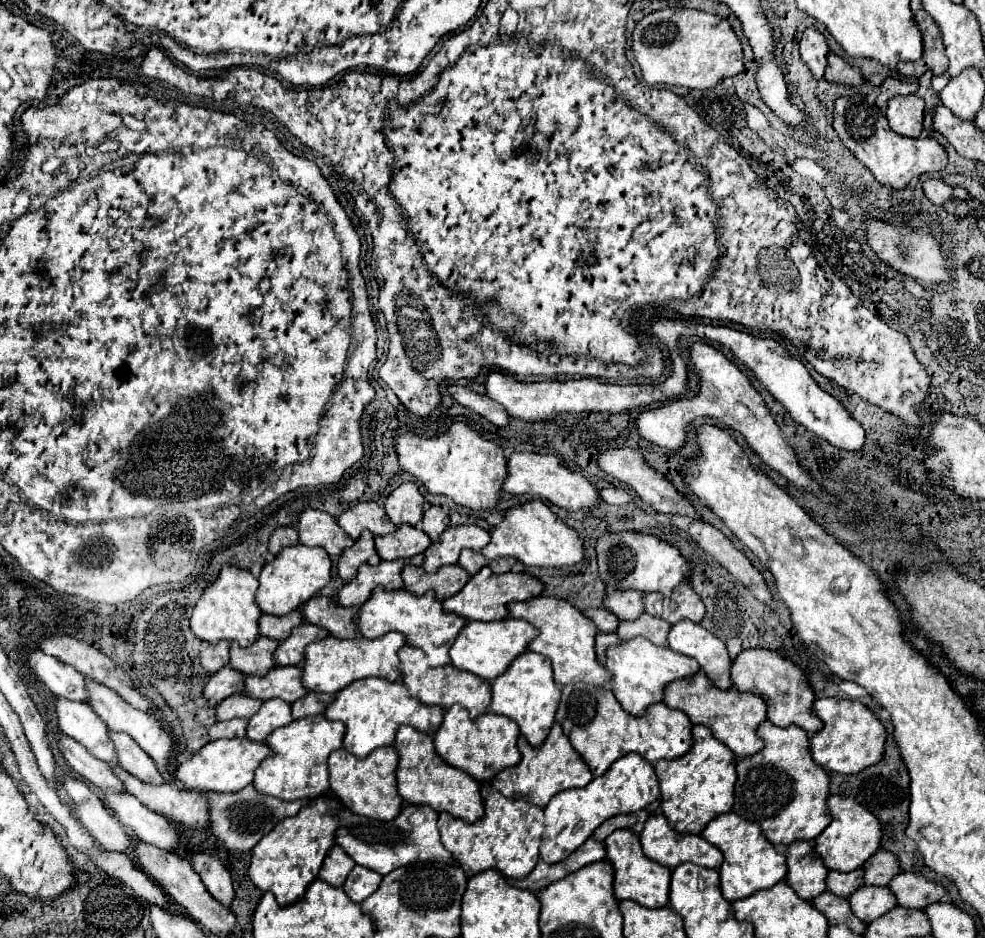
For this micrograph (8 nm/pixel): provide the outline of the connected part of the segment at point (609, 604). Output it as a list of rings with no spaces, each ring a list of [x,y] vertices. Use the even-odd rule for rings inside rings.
[[[616,590],[604,596],[604,608],[614,612],[620,620],[634,620],[644,612],[642,594],[636,590]]]

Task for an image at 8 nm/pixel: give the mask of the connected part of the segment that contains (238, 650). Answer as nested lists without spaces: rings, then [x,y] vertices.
[[[258,638],[252,646],[242,648],[236,642],[230,644],[230,662],[228,666],[232,670],[238,670],[242,674],[254,674],[254,676],[264,676],[272,664],[272,652],[276,650],[278,642],[270,638]]]

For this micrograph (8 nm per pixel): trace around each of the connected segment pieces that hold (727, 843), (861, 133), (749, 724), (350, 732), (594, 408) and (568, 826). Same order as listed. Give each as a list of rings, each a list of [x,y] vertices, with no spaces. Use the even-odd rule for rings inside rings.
[[[734,812],[716,816],[700,836],[706,842],[714,844],[724,854],[724,862],[718,872],[720,872],[720,890],[728,902],[748,898],[758,890],[766,890],[786,876],[784,854],[776,852],[776,848],[764,838],[760,826],[756,826],[754,822],[746,822]]]
[[[844,96],[836,100],[834,108],[834,130],[840,136],[842,144],[854,154],[858,162],[862,162],[874,178],[892,190],[906,188],[912,178],[920,178],[928,172],[942,172],[948,164],[944,148],[930,138],[904,138],[894,134],[888,126],[886,116],[878,110],[878,106],[868,104],[864,96]]]
[[[696,672],[688,678],[674,680],[664,688],[664,704],[670,708],[678,708],[684,714],[688,714],[692,724],[704,724],[712,730],[712,734],[726,744],[738,758],[752,756],[756,750],[760,750],[764,744],[756,736],[756,726],[766,720],[766,704],[750,692],[738,692],[736,688],[720,690],[716,688],[704,672]]]
[[[364,678],[364,682],[356,680],[352,684],[348,684],[346,688],[342,688],[336,694],[332,706],[328,706],[328,710],[324,710],[324,716],[328,720],[344,722],[346,734],[344,734],[342,748],[358,758],[366,758],[372,750],[376,750],[380,746],[390,746],[394,742],[394,734],[396,734],[398,726],[402,726],[402,724],[410,724],[412,728],[434,736],[436,730],[440,728],[440,722],[444,716],[442,708],[424,706],[418,700],[410,698],[406,694],[404,684],[382,682],[382,680],[384,678]]]
[[[504,372],[486,374],[486,396],[500,402],[510,416],[536,422],[552,420],[560,412],[624,412],[638,406],[660,402],[666,396],[656,386],[642,384],[604,384],[596,378],[572,378],[572,380],[542,380],[542,382],[518,382]]]
[[[636,752],[620,756],[604,776],[594,778],[584,788],[572,788],[556,794],[552,802],[544,808],[546,814],[546,830],[540,844],[540,858],[548,864],[564,860],[572,854],[584,840],[608,818],[618,814],[632,814],[638,810],[658,810],[660,808],[660,790],[658,778],[654,774],[652,764]]]

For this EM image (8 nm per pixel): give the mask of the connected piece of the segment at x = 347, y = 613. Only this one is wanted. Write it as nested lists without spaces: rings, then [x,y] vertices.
[[[318,596],[310,598],[300,606],[302,620],[316,624],[324,630],[328,630],[330,636],[334,638],[358,638],[358,630],[354,628],[354,614],[356,608],[344,608],[338,606],[332,598]]]

